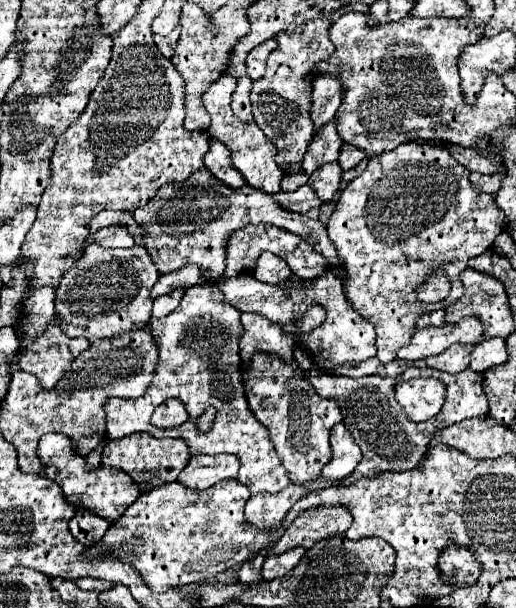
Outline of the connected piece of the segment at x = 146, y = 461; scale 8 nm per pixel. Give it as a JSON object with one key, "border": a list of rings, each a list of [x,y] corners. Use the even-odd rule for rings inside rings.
{"border":[[[135,433],[131,437],[123,437],[119,441],[109,441],[103,449],[101,463],[123,469],[125,473],[129,473],[135,479],[141,493],[147,493],[149,489],[177,481],[177,475],[189,463],[189,445],[181,439],[155,439],[145,433]]]}

